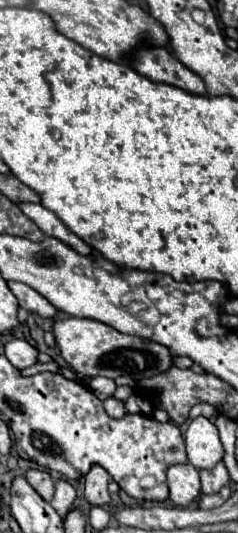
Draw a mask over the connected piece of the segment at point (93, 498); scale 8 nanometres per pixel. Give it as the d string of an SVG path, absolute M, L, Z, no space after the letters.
M91 465L89 473L85 475L85 497L91 505L105 505L111 501L107 485L111 477L101 465Z

